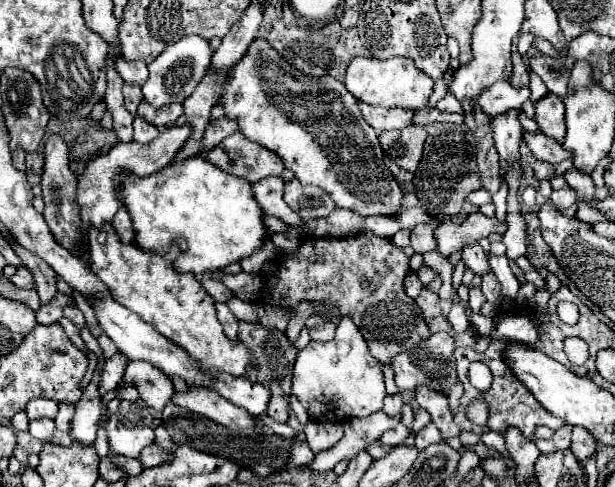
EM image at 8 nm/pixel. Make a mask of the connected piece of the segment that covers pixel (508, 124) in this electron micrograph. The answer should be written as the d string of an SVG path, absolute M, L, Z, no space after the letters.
M517 110L509 114L497 115L492 123L494 145L499 154L499 180L505 182L505 170L515 166L521 160L519 144L521 144L521 124L517 120Z

